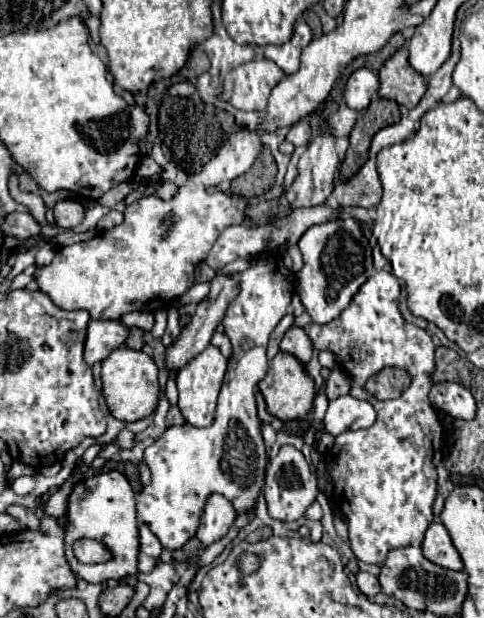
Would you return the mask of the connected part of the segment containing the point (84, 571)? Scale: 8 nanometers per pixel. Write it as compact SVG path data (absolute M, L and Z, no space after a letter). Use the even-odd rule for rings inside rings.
M112 470L104 474L94 474L90 478L78 480L72 488L72 494L68 498L68 528L66 528L66 558L70 562L70 568L76 576L84 578L86 582L98 584L106 580L122 580L124 576L136 574L136 562L138 562L138 520L136 520L136 500L134 490L130 488L128 480ZM80 538L94 538L104 542L114 560L104 564L82 564L72 554L72 544Z

